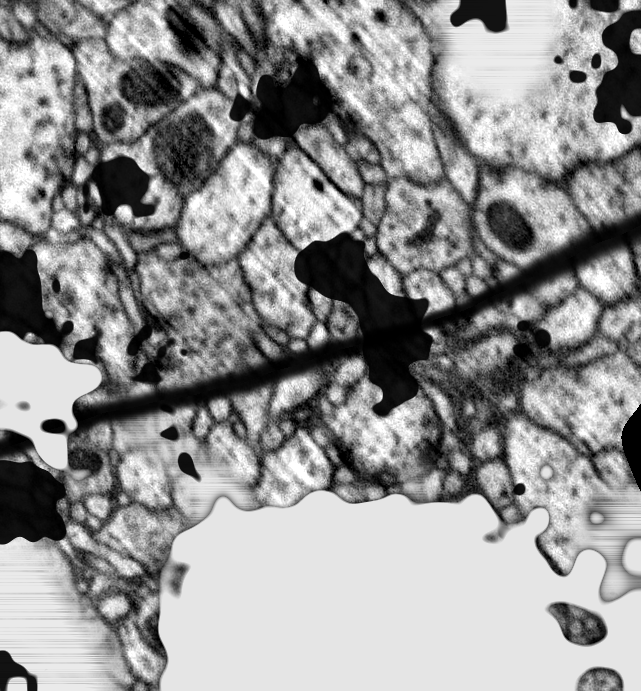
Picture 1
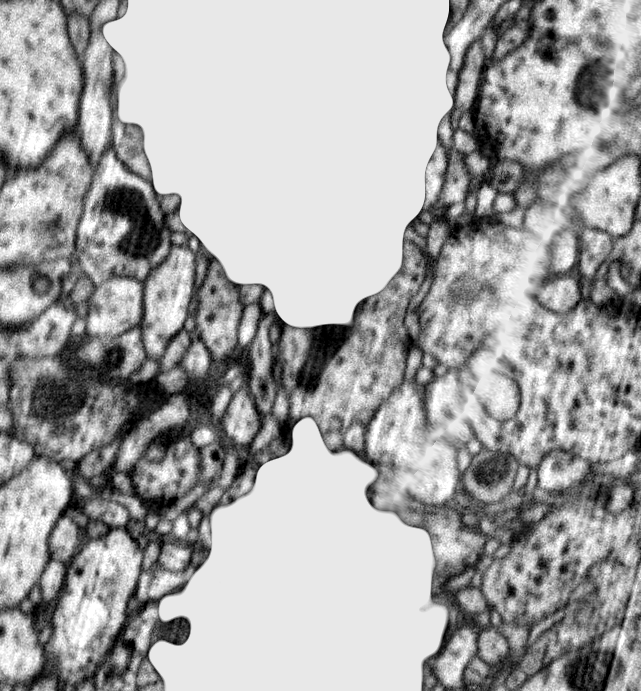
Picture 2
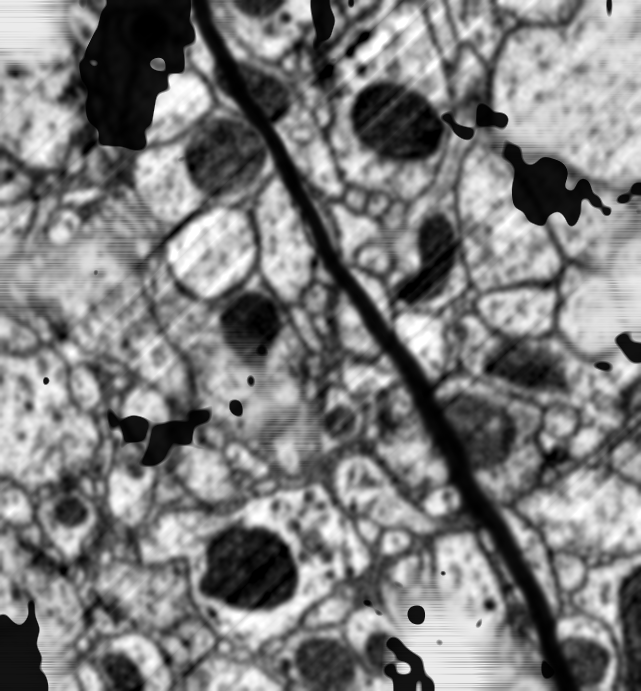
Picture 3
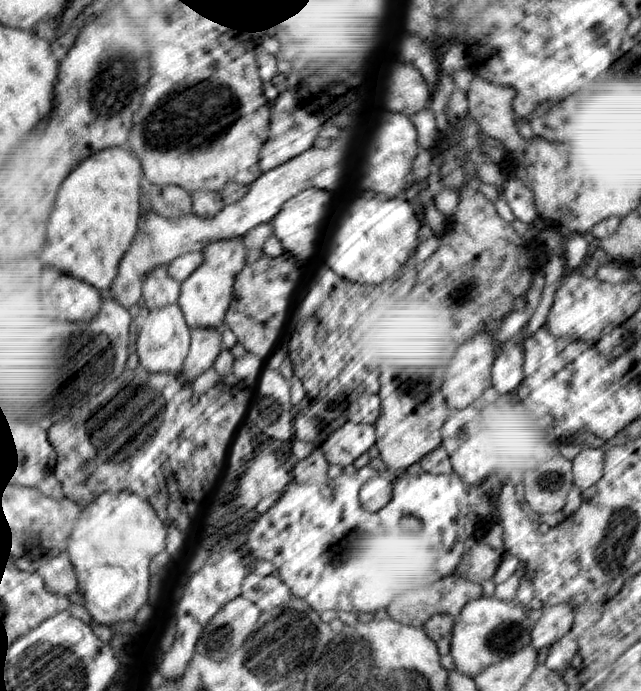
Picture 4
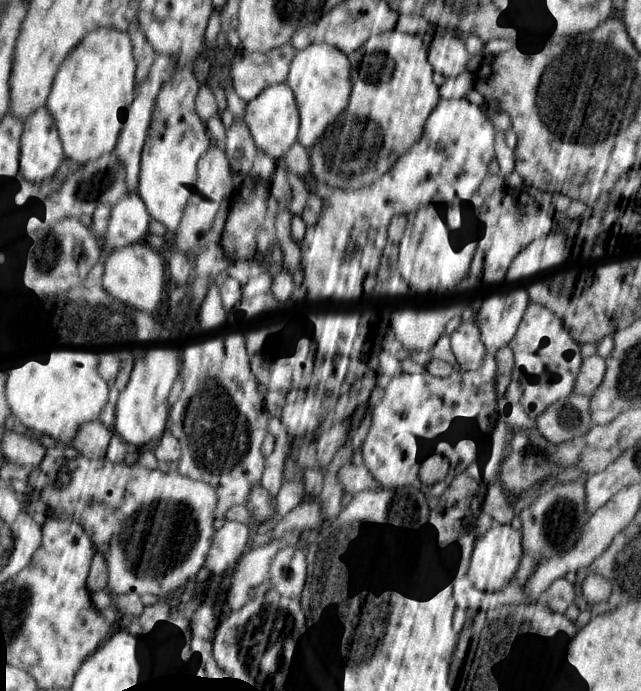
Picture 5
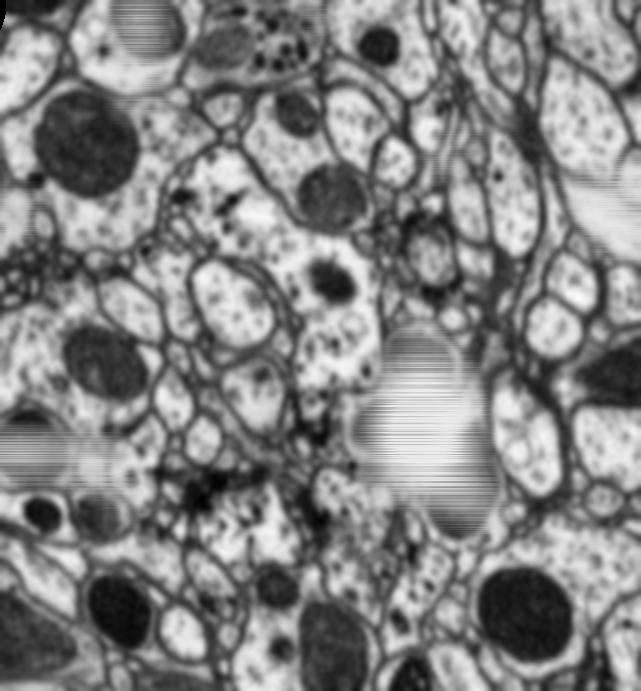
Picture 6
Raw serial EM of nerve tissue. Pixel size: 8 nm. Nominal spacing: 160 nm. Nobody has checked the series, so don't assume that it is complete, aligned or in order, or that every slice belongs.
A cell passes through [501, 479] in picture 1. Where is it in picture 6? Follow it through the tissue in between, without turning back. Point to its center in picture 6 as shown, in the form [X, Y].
[603, 501]

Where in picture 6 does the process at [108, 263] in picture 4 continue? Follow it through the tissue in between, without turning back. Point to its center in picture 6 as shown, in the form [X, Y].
[583, 130]

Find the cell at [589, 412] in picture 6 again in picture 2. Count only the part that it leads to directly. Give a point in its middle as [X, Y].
[2, 559]

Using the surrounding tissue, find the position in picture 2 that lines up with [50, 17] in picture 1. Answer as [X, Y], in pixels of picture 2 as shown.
[490, 5]

